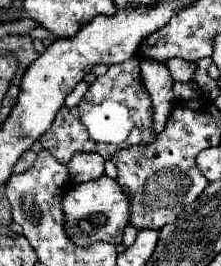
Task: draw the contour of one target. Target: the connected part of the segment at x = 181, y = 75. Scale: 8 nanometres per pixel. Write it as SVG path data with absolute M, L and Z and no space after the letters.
M173 58L167 61L166 66L171 74L173 83L190 82L197 69L196 63L187 62L181 58Z

